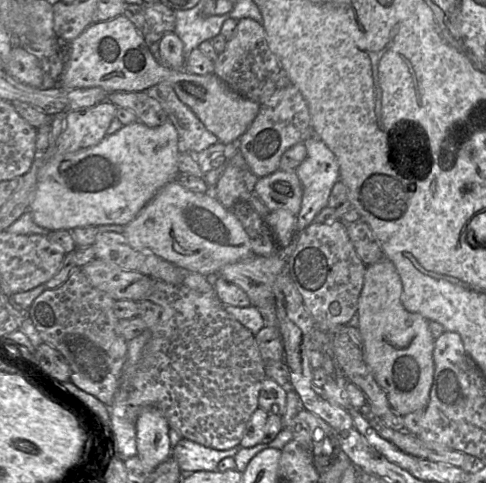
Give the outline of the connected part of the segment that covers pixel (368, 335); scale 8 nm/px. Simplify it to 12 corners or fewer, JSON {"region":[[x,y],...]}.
{"region":[[383,257],[366,266],[356,314],[363,361],[404,417],[434,375],[429,321],[401,303]]}

